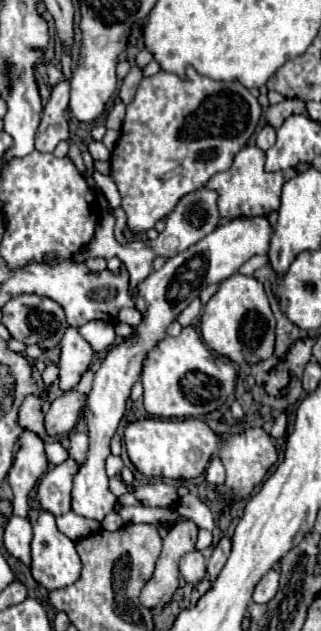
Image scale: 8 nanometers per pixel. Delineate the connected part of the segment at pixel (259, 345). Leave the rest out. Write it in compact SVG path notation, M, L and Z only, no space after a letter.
M233 274L219 284L219 290L203 306L199 324L203 342L235 364L257 364L271 358L275 350L275 328L277 320L269 308L263 284L243 274Z

